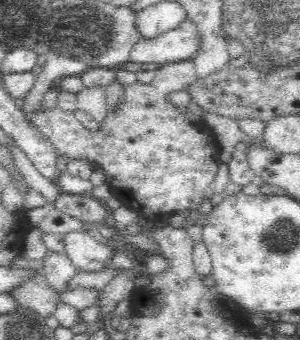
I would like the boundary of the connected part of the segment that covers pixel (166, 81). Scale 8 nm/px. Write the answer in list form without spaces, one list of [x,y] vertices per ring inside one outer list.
[[[190,60],[163,64],[155,70],[155,78],[149,83],[134,83],[126,88],[126,105],[118,115],[108,115],[99,131],[83,129],[74,113],[67,113],[57,106],[41,110],[32,120],[55,143],[59,155],[66,153],[68,160],[74,157],[86,159],[93,167],[100,167],[106,176],[106,183],[114,190],[118,200],[128,207],[141,211],[145,216],[173,214],[176,210],[191,209],[201,203],[203,192],[211,186],[219,172],[220,150],[218,142],[208,127],[188,121],[176,105],[172,105],[165,95],[167,92],[180,92],[183,86],[197,78],[197,68]]]

